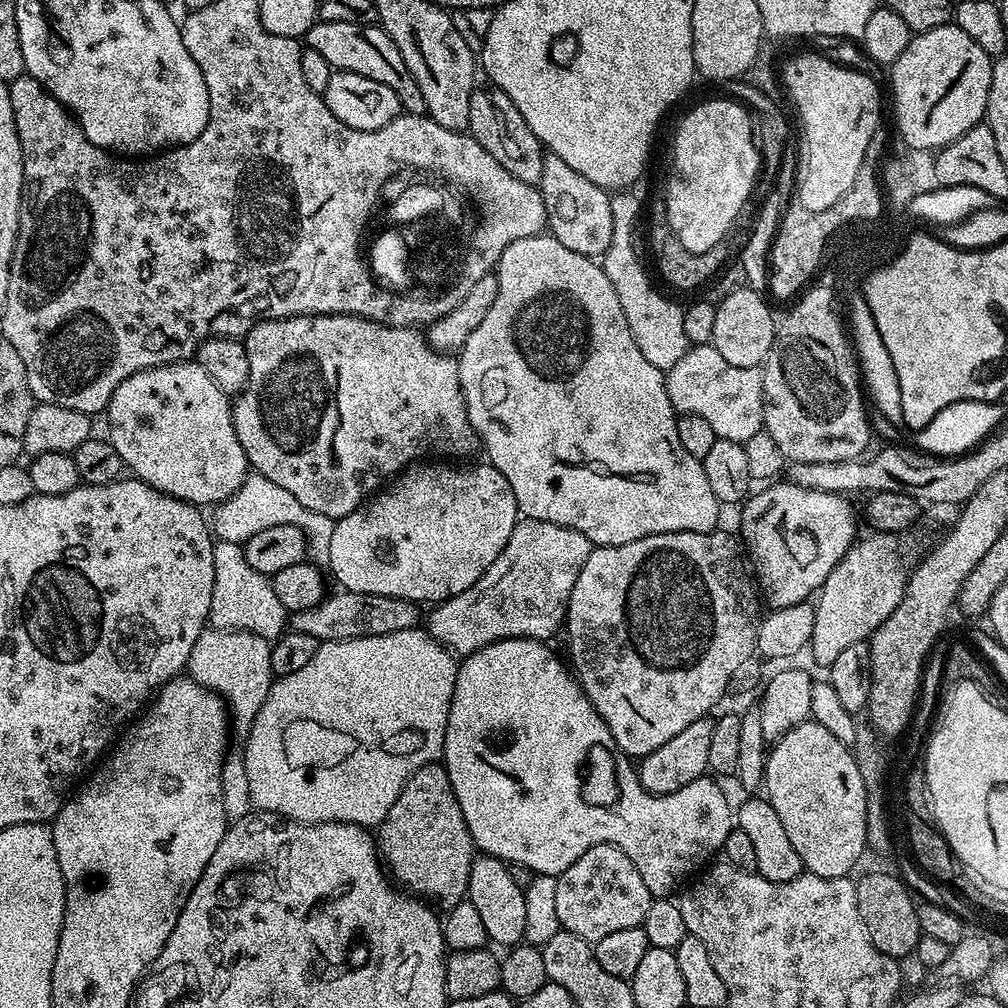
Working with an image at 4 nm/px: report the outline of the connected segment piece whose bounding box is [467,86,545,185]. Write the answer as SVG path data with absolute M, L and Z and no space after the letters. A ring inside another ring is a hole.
M477 86L470 94L470 118L467 131L483 148L490 150L514 178L522 178L522 182L539 185L542 178L542 162L545 149L539 138L526 126L526 118L518 114L518 106L510 102L508 95L501 88Z

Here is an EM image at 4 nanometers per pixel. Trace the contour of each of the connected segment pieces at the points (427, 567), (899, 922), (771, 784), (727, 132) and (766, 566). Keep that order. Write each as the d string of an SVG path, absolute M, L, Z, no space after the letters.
M413 462L413 463L411 463L411 464L409 464L409 465L408 465L408 467L407 467L407 468L405 468L405 469L404 469L404 471L403 471L403 472L401 472L401 473L399 473L399 475L397 475L397 476L396 476L396 477L395 477L395 479L393 479L393 480L392 480L392 481L391 481L391 483L389 483L389 484L388 484L388 485L387 485L387 486L384 486L384 487L381 487L381 488L380 488L380 489L379 489L379 491L377 491L377 492L376 492L376 493L375 493L375 495L373 495L373 496L372 496L372 497L371 497L371 498L369 498L369 499L367 499L367 500L365 500L365 501L364 501L364 503L363 503L363 504L361 504L361 505L360 505L360 507L358 507L358 508L356 508L356 509L355 509L355 510L353 510L353 511L352 511L352 512L351 512L351 513L350 513L350 514L346 514L346 515L345 515L345 516L341 516L341 517L340 517L340 519L339 519L339 520L337 520L337 521L336 521L336 525L335 525L335 526L334 526L334 534L330 534L330 550L329 550L329 551L328 551L328 559L327 559L327 561L326 561L326 568L327 568L327 567L328 567L328 568L329 568L329 569L328 569L328 568L327 568L327 571L328 571L328 572L329 572L329 573L330 573L330 576L331 576L331 572L330 572L330 571L332 571L332 576L333 576L333 578L334 578L334 579L336 579L336 580L337 580L337 582L338 582L338 583L340 583L340 584L337 584L337 585L339 585L339 587L340 587L340 588L341 588L341 589L343 589L343 591L346 591L346 592L357 592L357 593L358 593L358 594L382 594L382 595L383 595L383 596L385 596L385 597L386 597L386 598L402 598L402 599L403 599L403 600L412 600L412 601L414 601L414 603L416 603L416 604L418 604L418 605L421 605L421 606L435 606L435 605L437 605L437 604L439 604L439 603L440 603L440 601L442 601L442 600L448 600L448 599L449 599L449 598L451 598L451 596L457 596L457 595L458 595L458 594L462 594L462 590L470 590L470 586L474 586L474 585L475 585L475 584L476 584L476 583L477 583L477 582L478 582L478 578L482 578L482 574L486 574L486 570L487 570L487 569L488 569L488 567L489 567L489 566L490 566L490 562L494 562L494 558L498 558L498 554L502 554L502 546L506 546L506 542L510 542L510 534L511 534L511 533L512 533L512 531L513 531L513 530L514 530L514 526L515 526L515 525L516 525L516 522L517 522L517 519L518 519L518 509L517 509L517 507L516 507L516 499L515 499L515 498L514 498L514 490L510 490L510 482L506 482L506 478L502 478L502 474L498 474L498 470L497 470L497 469L496 469L496 467L495 467L495 466L493 466L493 464L490 464L490 463L487 463L487 462L481 462L481 464L476 464L476 465L474 465L474 466L473 466L473 468L451 468L451 466L450 466L450 465L448 465L448 464L451 464L451 463L448 463L448 462Z
M868 872L864 877L856 880L856 893L858 894L858 914L862 914L862 922L870 934L870 942L882 950L882 954L897 958L911 957L916 950L916 943L921 938L921 930L918 926L918 914L916 913L917 901L912 900L908 888L896 876L888 872Z
M811 718L803 720L798 726L794 726L794 730L782 734L782 738L775 741L767 753L762 783L765 789L768 787L766 798L774 806L774 814L778 814L782 827L786 829L786 838L790 838L790 843L794 846L794 850L798 850L798 858L802 858L805 869L818 878L842 878L843 876L848 876L851 873L851 868L863 858L864 852L866 853L868 848L868 784L860 772L863 771L861 765L856 762L853 749L849 745L838 742L838 738L834 738L834 734L830 734L830 730L826 730L826 726L822 726L817 720Z
M708 100L690 109L672 140L672 160L680 180L668 184L668 221L675 240L691 252L705 252L710 246L725 243L724 235L739 218L756 184L756 175L762 172L754 120L749 109L740 104Z
M772 482L761 487L764 488L761 492L753 491L739 509L741 512L738 536L746 549L746 556L750 561L750 568L759 591L762 593L763 603L769 609L802 604L809 598L815 597L826 582L830 570L838 566L838 562L852 549L852 545L858 539L856 533L858 512L857 509L856 512L852 509L852 504L848 501L851 499L847 495L810 490L791 482L780 483Z

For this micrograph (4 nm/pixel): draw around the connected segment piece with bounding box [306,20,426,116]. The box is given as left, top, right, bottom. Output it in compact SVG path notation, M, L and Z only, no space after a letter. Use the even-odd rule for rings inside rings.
M320 20L312 25L306 37L307 47L318 50L322 58L334 70L362 74L366 78L374 78L374 82L382 82L382 86L390 86L394 94L398 94L400 107L409 116L422 116L426 113L426 102L422 98L422 90L418 90L418 82L414 82L414 74L406 67L406 61L398 46L376 24L355 24L354 22L326 22Z

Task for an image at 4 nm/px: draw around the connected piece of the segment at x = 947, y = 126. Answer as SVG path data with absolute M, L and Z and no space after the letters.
M955 23L943 24L929 32L913 35L912 40L906 46L906 50L902 50L900 57L890 66L890 72L892 72L892 108L896 111L896 128L900 131L901 138L908 143L909 149L926 152L942 149L950 142L962 138L962 134L966 134L966 130L970 130L975 124L981 123L985 119L988 110L988 95L990 94L992 61L993 57L988 56L986 50L982 50L982 46L978 46L978 42L974 42L974 38L970 38L970 34L966 34L966 30L956 27Z

